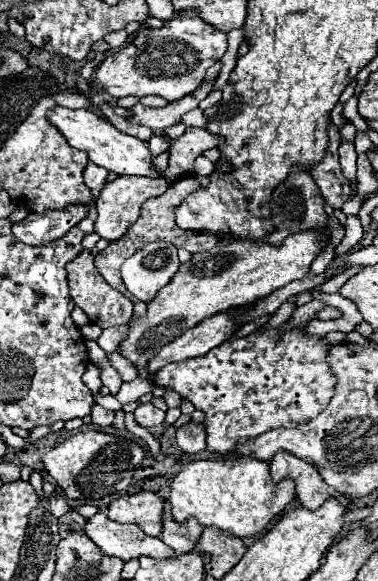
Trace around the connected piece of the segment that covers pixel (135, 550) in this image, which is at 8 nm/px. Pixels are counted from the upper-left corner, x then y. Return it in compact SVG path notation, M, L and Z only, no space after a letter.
M104 512L94 514L88 520L88 526L84 526L86 534L96 542L104 554L122 558L124 562L132 558L158 558L158 560L170 560L176 558L176 554L164 546L160 538L144 534L138 526L132 524L118 524L108 520Z

